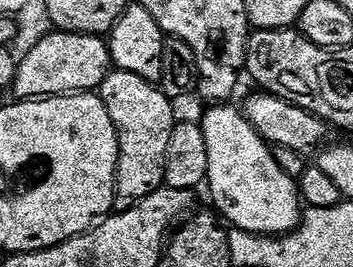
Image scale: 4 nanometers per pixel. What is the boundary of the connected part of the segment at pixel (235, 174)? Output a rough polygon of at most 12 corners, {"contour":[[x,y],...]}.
{"contour":[[232,104],[200,127],[206,190],[229,227],[286,235],[297,179]]}

